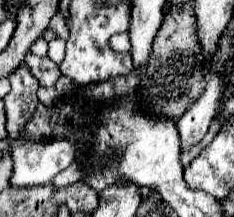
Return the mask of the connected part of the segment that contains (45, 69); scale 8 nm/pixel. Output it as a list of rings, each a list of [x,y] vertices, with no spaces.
[[[32,52],[26,56],[26,66],[30,70],[30,74],[38,80],[38,84],[42,88],[50,88],[56,84],[56,80],[62,76],[60,68],[56,62],[52,62],[50,58],[40,58],[40,56],[34,56]]]

